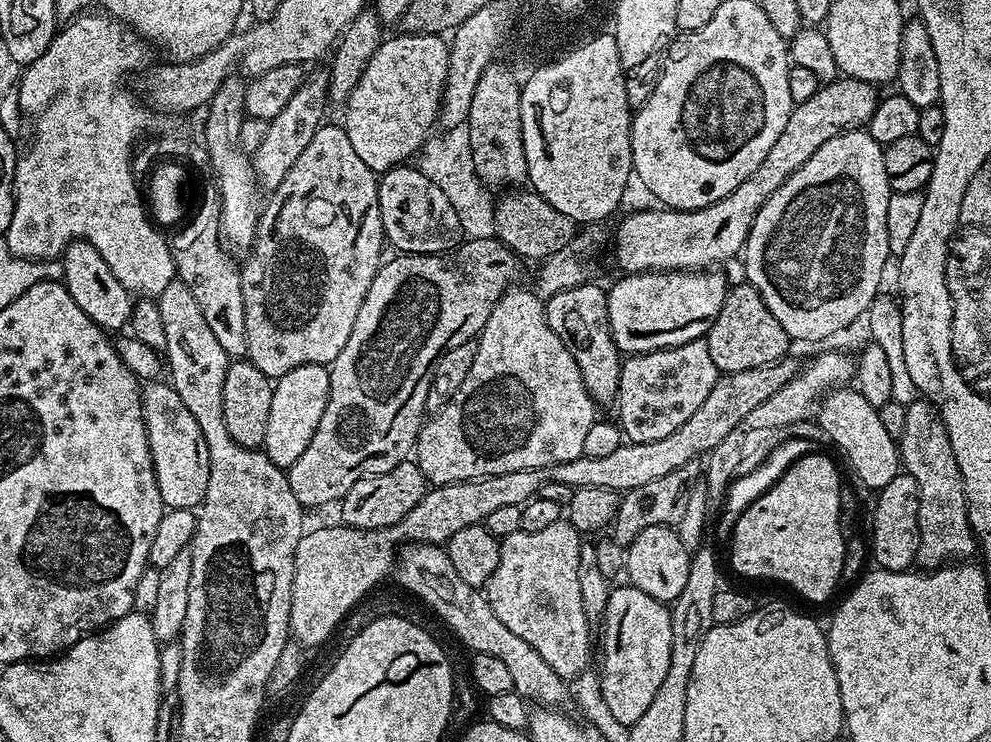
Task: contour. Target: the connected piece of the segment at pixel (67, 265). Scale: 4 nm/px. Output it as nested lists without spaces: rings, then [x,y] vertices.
[[[71,240],[64,248],[62,257],[62,283],[64,289],[78,302],[82,314],[90,317],[94,323],[105,330],[120,328],[129,323],[132,319],[133,297],[127,288],[114,278],[114,270],[106,266],[102,254],[90,246],[90,242],[85,240]]]

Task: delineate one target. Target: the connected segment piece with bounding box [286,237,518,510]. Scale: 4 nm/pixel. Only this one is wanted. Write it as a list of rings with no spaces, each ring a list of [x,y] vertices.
[[[495,238],[465,239],[452,251],[434,256],[396,254],[393,257],[389,264],[388,261],[381,263],[380,268],[376,271],[374,282],[370,282],[370,290],[362,302],[362,310],[358,310],[354,330],[350,330],[350,338],[346,338],[346,346],[342,346],[342,354],[338,354],[338,358],[334,358],[328,368],[330,394],[326,402],[326,410],[322,410],[322,422],[318,422],[318,430],[314,430],[314,438],[310,438],[310,446],[306,446],[306,450],[302,450],[302,454],[298,457],[298,462],[294,462],[286,470],[290,490],[294,490],[294,498],[298,498],[298,502],[305,509],[318,508],[323,503],[337,503],[344,499],[344,495],[350,490],[350,486],[354,486],[354,482],[358,482],[362,478],[370,478],[374,474],[386,474],[386,470],[394,470],[394,466],[398,466],[403,460],[409,459],[413,455],[416,438],[420,435],[422,421],[426,416],[424,403],[428,397],[432,375],[438,366],[438,358],[442,358],[442,354],[446,354],[446,350],[454,350],[454,346],[462,346],[462,342],[476,340],[480,331],[486,326],[488,316],[494,310],[496,303],[517,283],[518,257],[502,241]]]

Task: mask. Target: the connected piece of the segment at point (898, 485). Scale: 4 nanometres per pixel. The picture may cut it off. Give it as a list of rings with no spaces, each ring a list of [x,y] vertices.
[[[900,471],[886,486],[875,493],[876,509],[872,512],[872,544],[870,540],[870,556],[876,559],[876,568],[885,568],[891,572],[906,572],[916,564],[918,554],[918,482],[910,473]]]

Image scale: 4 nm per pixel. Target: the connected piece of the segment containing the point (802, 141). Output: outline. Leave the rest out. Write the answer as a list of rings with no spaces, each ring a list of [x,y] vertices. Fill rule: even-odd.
[[[837,78],[827,81],[806,102],[795,105],[770,154],[758,165],[758,170],[726,198],[692,212],[665,210],[660,206],[645,212],[632,212],[614,228],[616,264],[624,274],[638,272],[699,272],[724,266],[727,260],[741,255],[758,210],[801,166],[822,146],[843,132],[863,129],[874,114],[878,92],[861,80]]]

